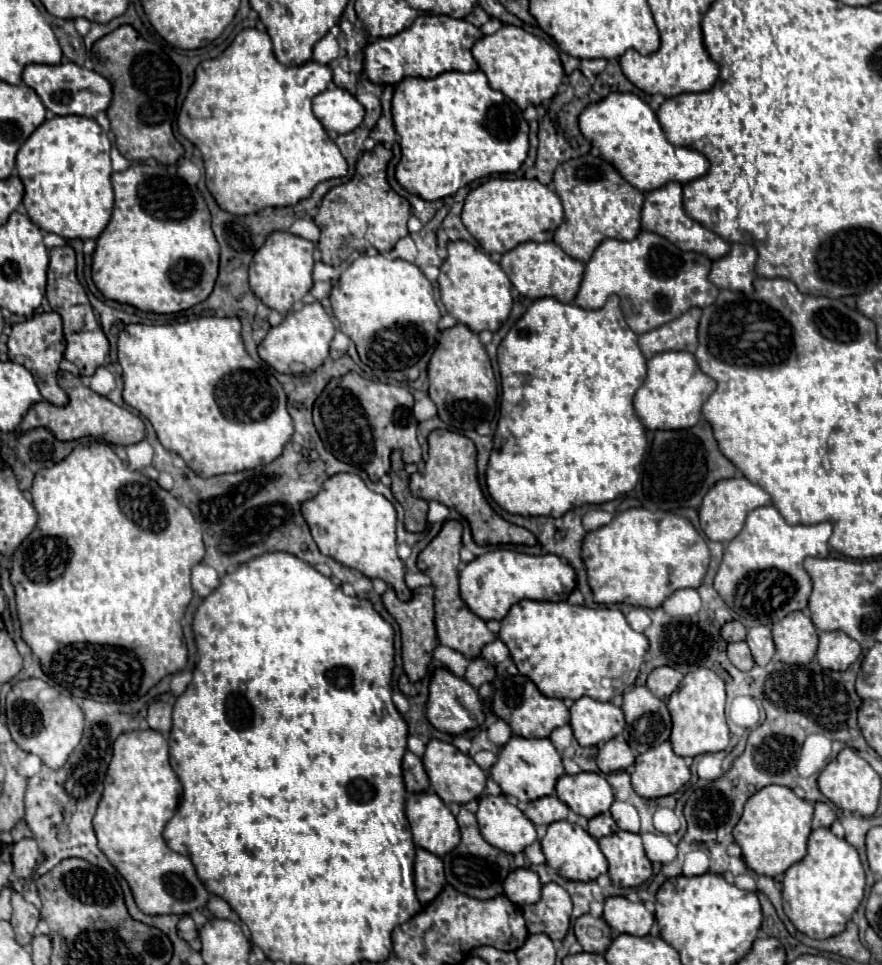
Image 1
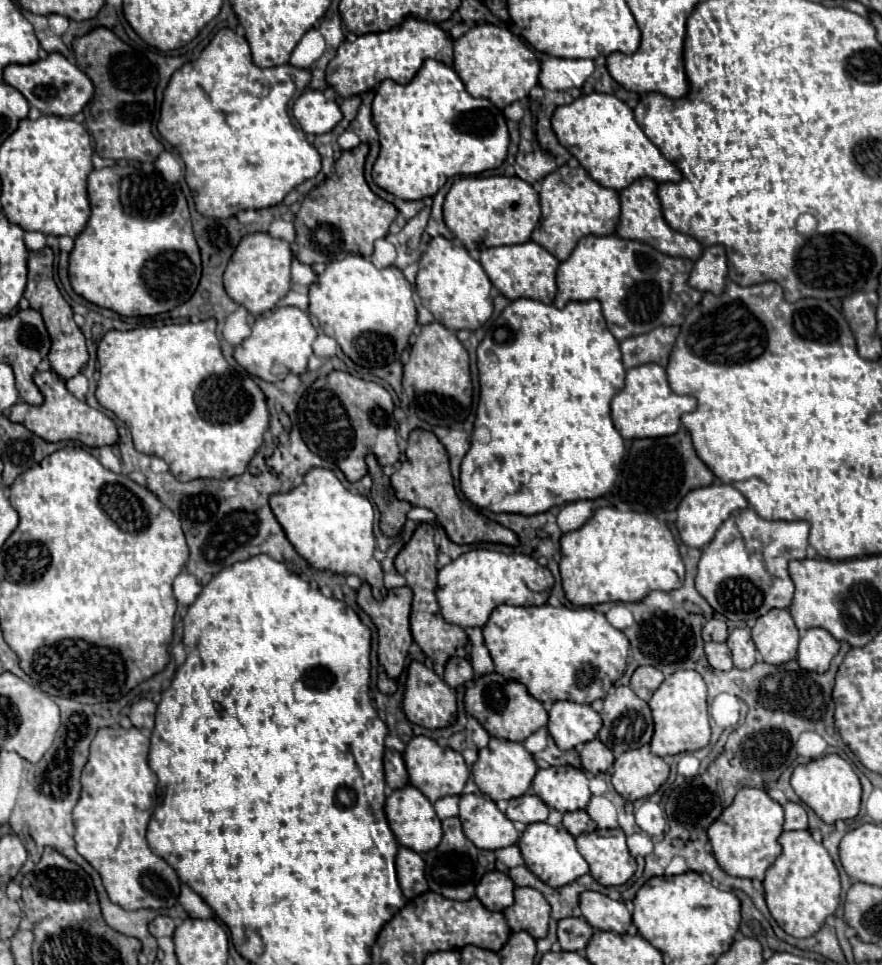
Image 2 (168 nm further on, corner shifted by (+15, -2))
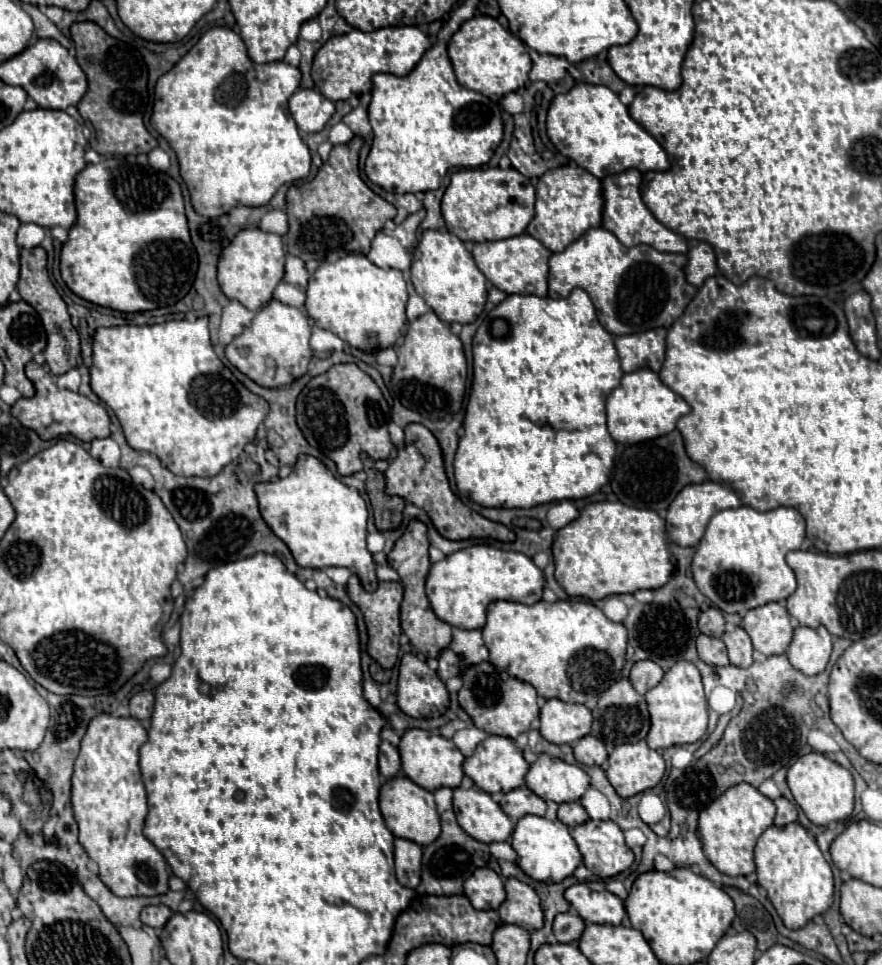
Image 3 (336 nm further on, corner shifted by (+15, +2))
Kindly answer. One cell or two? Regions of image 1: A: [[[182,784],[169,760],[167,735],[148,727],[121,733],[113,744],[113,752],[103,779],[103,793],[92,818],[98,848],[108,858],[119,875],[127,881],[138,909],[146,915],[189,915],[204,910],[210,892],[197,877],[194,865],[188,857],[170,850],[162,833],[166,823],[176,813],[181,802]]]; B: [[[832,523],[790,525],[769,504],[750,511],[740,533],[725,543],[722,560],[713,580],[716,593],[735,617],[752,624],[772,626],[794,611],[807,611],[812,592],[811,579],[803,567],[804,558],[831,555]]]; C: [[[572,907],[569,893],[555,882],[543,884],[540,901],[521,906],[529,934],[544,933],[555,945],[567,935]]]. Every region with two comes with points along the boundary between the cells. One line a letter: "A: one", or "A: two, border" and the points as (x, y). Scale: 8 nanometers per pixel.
A: one
B: one
C: one

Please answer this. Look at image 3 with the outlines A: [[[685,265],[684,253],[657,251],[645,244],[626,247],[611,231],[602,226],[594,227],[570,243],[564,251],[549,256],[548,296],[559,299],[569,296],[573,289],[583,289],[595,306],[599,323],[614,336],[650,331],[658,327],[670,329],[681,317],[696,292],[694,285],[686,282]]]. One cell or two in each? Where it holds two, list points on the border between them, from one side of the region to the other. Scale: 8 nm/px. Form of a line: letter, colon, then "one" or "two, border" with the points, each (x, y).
A: one

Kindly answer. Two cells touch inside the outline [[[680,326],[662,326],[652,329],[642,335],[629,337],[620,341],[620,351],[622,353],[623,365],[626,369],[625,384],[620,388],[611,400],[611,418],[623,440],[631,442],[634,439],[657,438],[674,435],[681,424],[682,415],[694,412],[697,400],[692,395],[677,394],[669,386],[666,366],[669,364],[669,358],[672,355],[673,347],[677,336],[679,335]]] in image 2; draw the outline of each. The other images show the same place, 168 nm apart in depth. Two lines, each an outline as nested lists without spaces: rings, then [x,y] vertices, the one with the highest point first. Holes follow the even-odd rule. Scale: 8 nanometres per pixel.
[[[680,326],[656,327],[642,335],[620,341],[620,351],[625,369],[629,370],[646,363],[657,363],[666,368],[679,330]]]
[[[646,363],[626,370],[625,384],[611,400],[611,418],[623,440],[657,438],[674,435],[682,415],[694,412],[697,400],[692,395],[677,394],[669,386],[666,368],[657,363]]]

